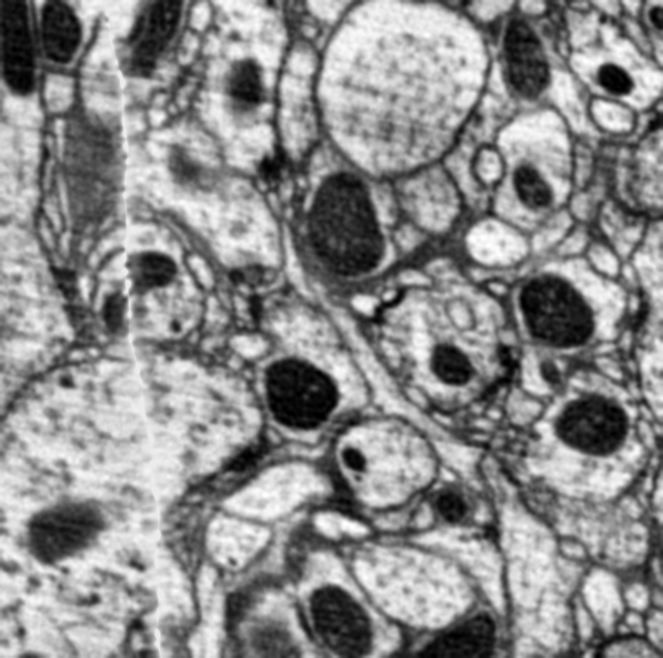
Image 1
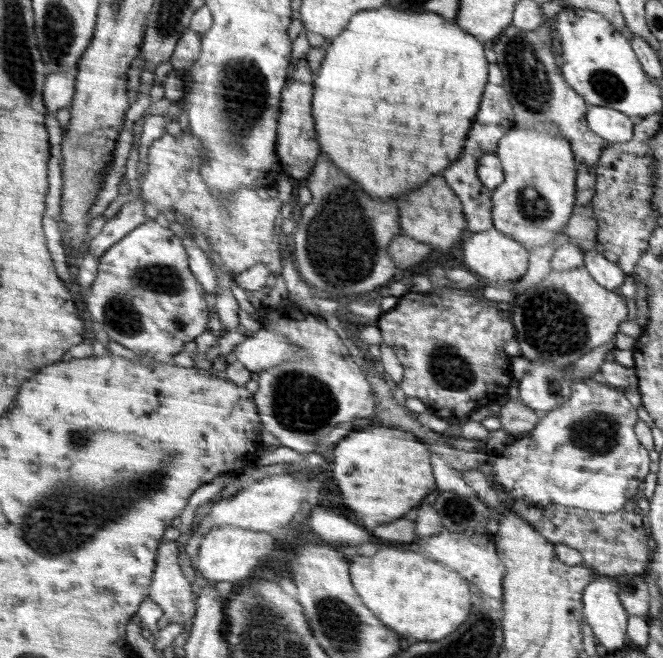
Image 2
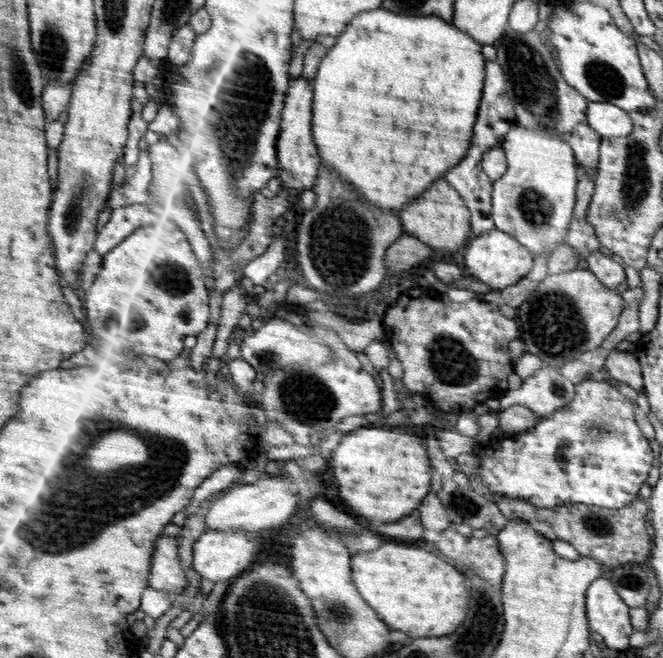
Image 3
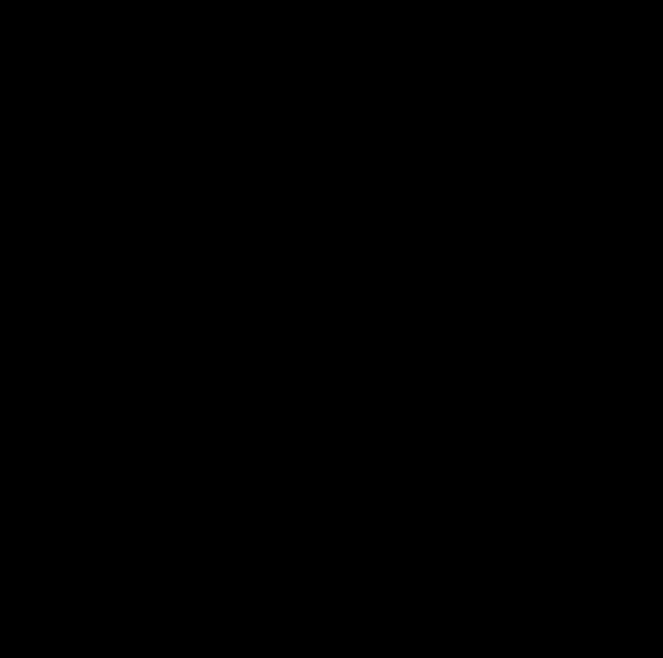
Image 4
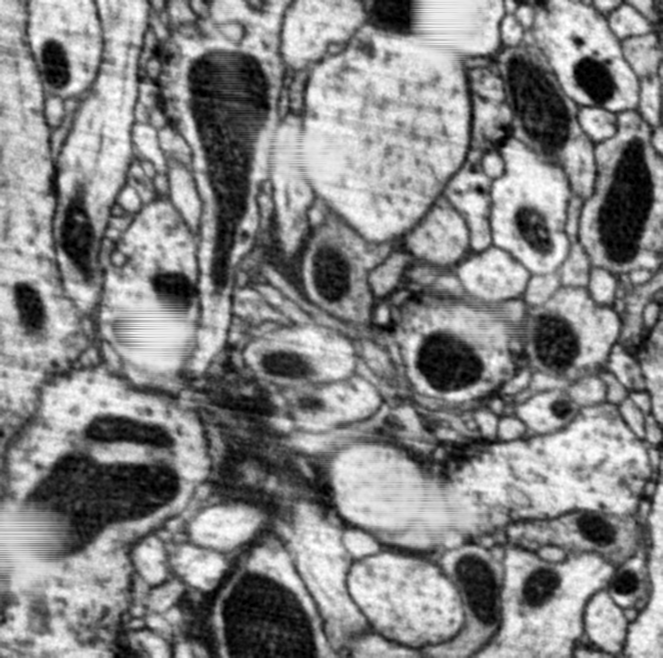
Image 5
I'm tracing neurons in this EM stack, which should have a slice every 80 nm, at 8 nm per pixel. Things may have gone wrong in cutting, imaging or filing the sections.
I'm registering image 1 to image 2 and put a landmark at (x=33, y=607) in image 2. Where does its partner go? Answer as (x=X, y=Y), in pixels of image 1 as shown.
(x=34, y=614)

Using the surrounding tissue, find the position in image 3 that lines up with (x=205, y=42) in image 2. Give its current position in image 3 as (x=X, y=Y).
(x=203, y=47)

